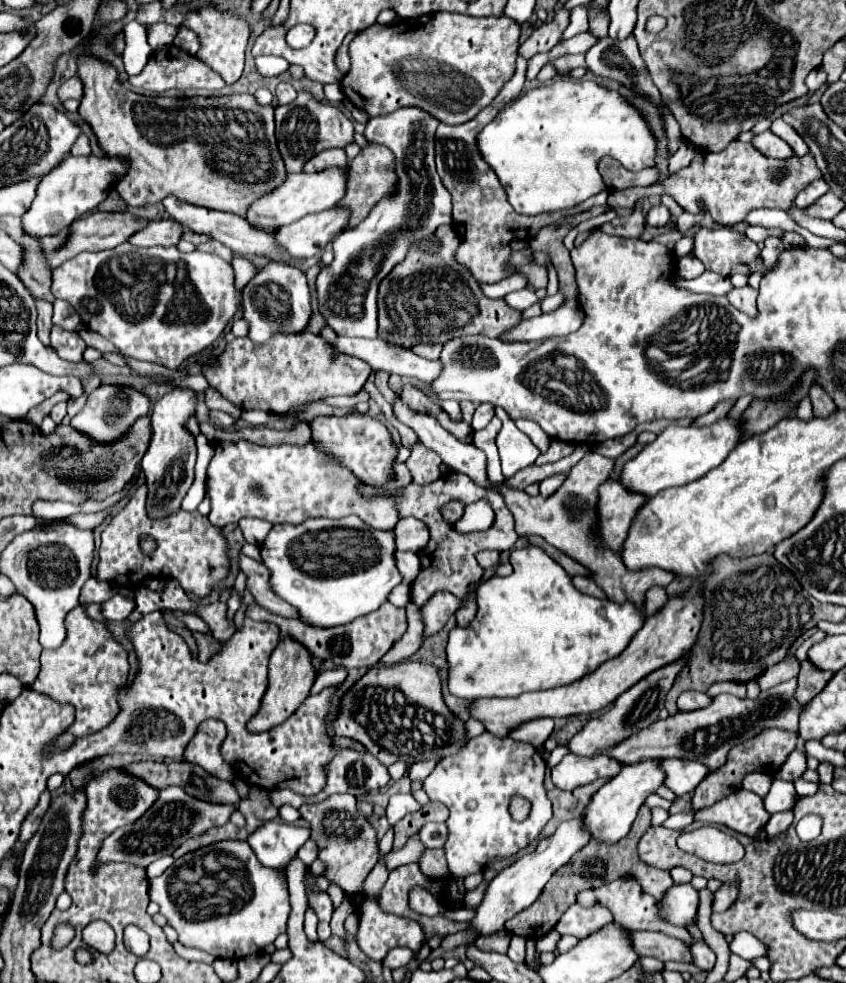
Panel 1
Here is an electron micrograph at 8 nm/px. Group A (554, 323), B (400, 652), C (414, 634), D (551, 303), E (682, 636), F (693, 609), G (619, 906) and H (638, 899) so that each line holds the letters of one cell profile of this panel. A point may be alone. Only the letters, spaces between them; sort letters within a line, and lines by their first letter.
A
B C
D
E F
G H

